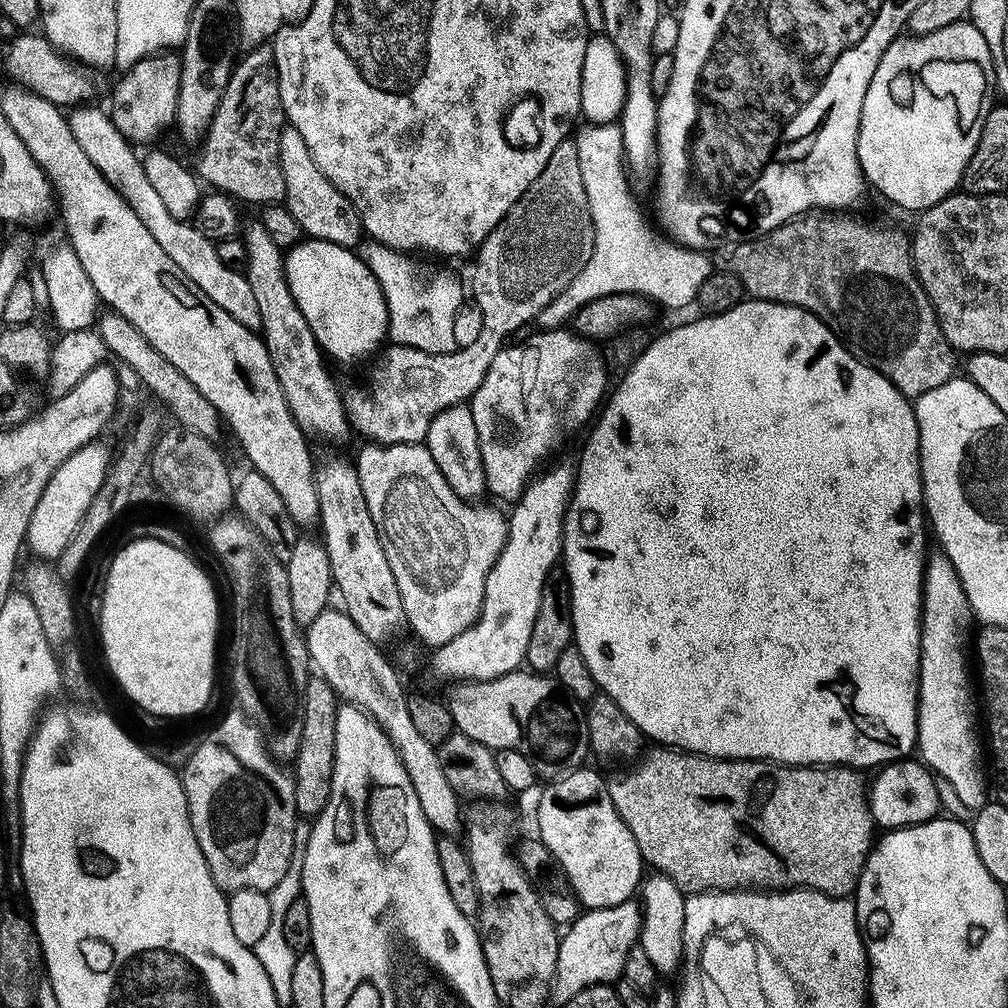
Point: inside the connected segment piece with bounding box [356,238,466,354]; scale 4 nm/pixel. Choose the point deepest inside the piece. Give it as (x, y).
(421, 306)

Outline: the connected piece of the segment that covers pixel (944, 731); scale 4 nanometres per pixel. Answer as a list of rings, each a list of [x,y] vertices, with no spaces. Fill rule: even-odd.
[[[943,554],[929,555],[928,563],[924,565],[924,598],[921,601],[919,718],[916,748],[921,761],[939,779],[944,778],[952,786],[959,802],[970,812],[977,812],[988,803],[988,797],[980,768],[980,752],[970,704],[970,682],[966,670],[966,646],[968,644],[969,647],[972,638],[969,630],[971,624],[974,624],[972,607],[954,566]]]

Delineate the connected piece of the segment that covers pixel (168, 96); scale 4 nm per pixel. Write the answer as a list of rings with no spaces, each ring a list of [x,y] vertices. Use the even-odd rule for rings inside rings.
[[[175,51],[156,52],[134,62],[134,66],[119,73],[120,81],[112,88],[110,115],[116,129],[133,145],[156,140],[176,122],[178,86],[182,82],[182,66]]]

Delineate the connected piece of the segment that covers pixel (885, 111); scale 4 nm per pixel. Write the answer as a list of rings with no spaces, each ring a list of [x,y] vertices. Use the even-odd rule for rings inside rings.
[[[969,22],[942,26],[942,30],[934,30],[925,36],[908,34],[903,38],[897,38],[884,53],[874,70],[874,78],[870,78],[870,86],[866,90],[866,98],[862,102],[862,114],[860,115],[860,133],[856,143],[856,153],[860,163],[861,173],[869,185],[872,184],[892,204],[900,208],[909,208],[913,214],[919,214],[924,209],[937,204],[942,198],[952,195],[961,187],[964,171],[974,154],[974,150],[980,141],[984,114],[988,100],[988,88],[990,92],[990,73],[993,71],[994,50],[986,44],[985,38]]]

